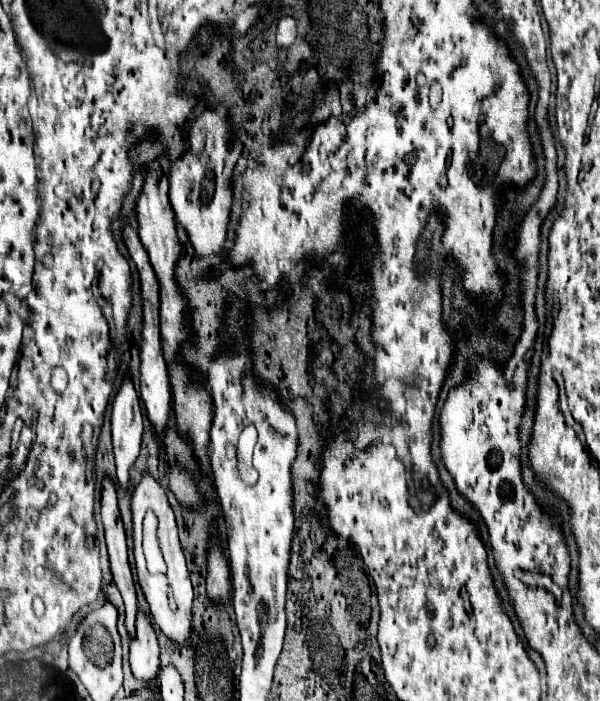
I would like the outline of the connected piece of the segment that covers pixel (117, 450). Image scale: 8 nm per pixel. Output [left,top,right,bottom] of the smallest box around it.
[110,375,142,489]

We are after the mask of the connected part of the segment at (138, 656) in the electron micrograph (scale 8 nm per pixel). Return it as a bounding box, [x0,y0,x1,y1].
[130,609,160,681]

